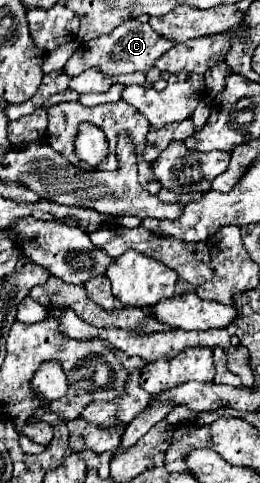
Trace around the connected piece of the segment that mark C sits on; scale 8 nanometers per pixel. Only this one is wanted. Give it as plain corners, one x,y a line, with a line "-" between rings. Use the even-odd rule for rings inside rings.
138,20
124,22
122,26
114,28
112,34
90,40
80,44
80,48
72,54
72,58
66,62
64,72
70,76
82,74
86,68
98,68
106,78
110,76
120,76
120,74
132,74
132,72
148,72
154,68
156,60
172,48
172,42
156,34
148,24
142,24

